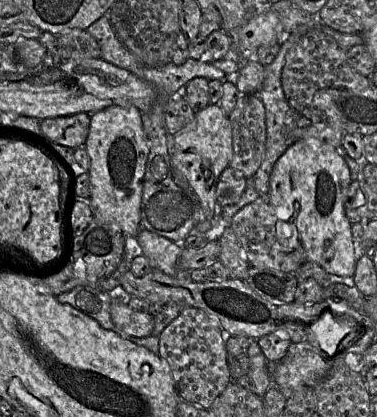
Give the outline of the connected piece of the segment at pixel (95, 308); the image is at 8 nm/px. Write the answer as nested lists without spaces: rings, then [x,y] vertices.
[[[88,285],[77,286],[56,296],[58,302],[69,304],[84,314],[96,320],[99,325],[108,330],[116,330],[111,315],[110,292]]]

